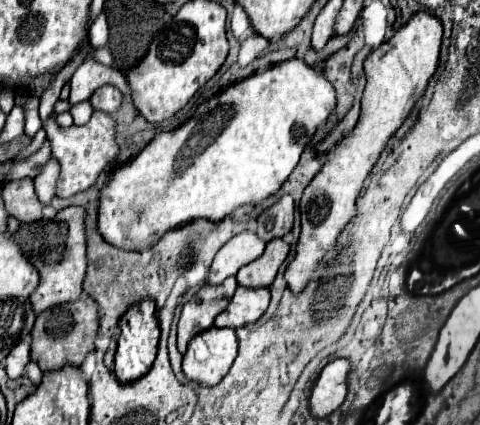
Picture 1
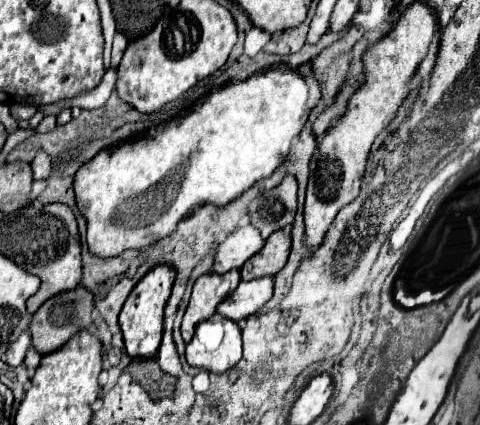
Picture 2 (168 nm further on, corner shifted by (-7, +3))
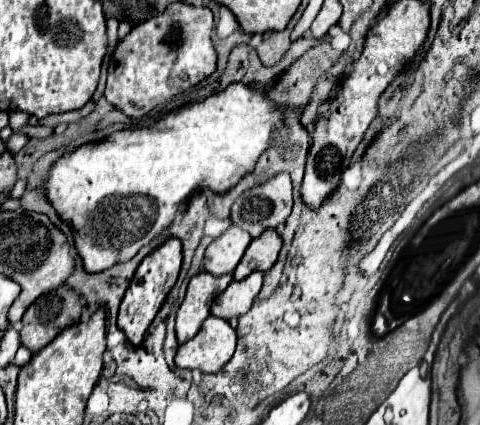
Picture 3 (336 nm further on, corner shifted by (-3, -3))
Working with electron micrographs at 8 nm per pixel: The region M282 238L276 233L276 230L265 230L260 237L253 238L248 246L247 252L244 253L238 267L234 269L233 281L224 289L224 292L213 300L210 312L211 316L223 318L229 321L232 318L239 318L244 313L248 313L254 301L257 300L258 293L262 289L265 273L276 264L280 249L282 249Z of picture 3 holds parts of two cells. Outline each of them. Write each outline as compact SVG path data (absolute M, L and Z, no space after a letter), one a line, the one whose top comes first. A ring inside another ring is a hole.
M274 229L265 230L260 237L253 238L238 267L234 269L233 279L240 282L252 272L268 272L278 260L282 242Z
M252 272L240 282L233 279L228 288L225 288L224 292L213 300L210 309L211 316L229 321L248 313L254 301L257 300L264 278L265 273Z

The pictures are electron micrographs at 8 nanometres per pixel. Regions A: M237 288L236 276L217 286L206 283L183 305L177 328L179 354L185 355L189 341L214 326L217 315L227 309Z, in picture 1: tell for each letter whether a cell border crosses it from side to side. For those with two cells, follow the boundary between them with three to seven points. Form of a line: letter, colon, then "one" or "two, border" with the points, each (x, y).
A: one

